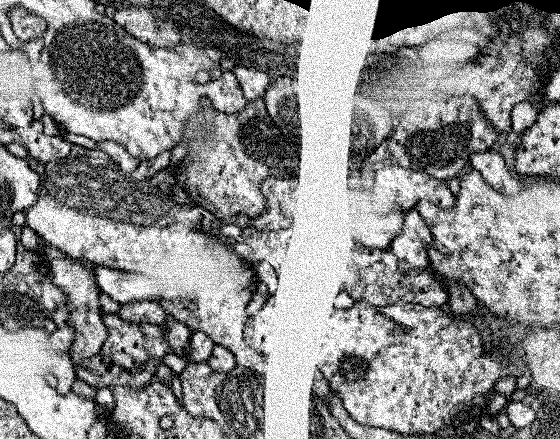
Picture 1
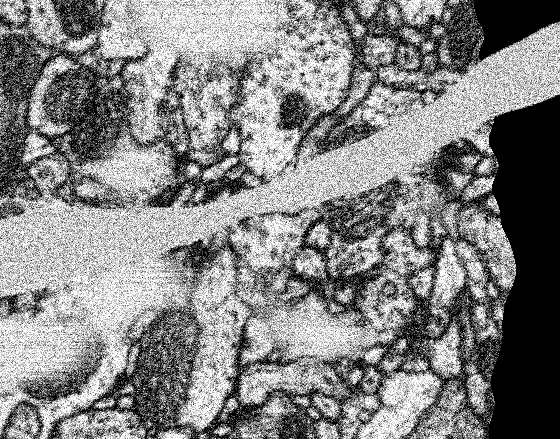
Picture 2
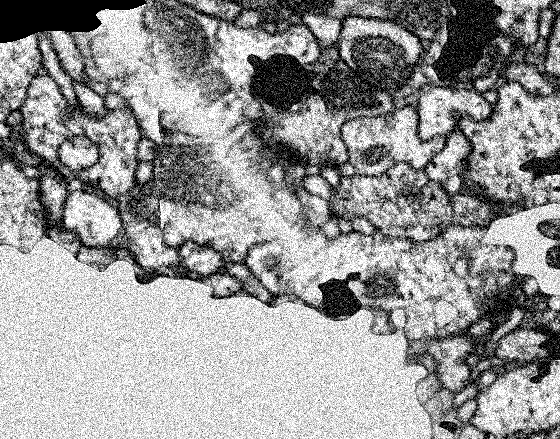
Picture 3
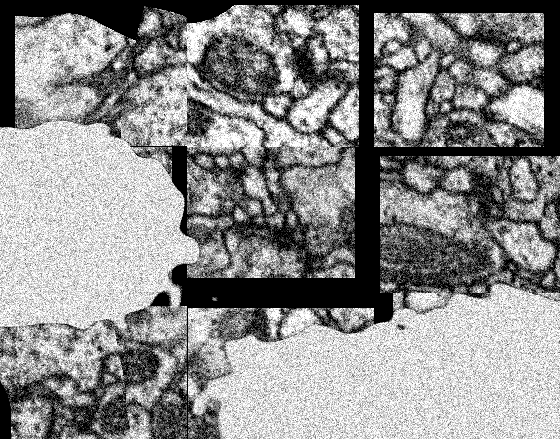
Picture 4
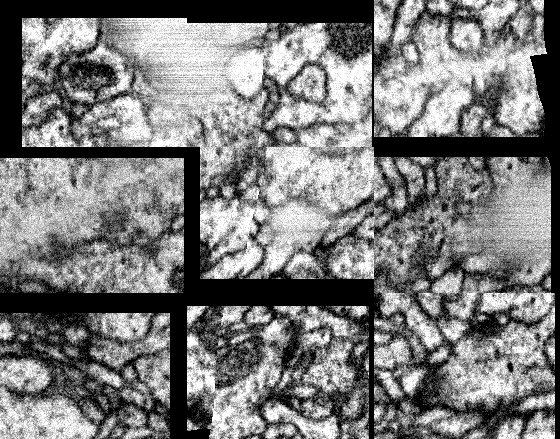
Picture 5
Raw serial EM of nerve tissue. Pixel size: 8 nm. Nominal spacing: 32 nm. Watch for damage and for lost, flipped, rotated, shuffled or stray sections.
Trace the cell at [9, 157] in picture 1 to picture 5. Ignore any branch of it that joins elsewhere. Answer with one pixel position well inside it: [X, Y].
[442, 116]

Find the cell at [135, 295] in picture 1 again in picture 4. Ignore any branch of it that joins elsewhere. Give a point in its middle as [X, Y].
[422, 178]

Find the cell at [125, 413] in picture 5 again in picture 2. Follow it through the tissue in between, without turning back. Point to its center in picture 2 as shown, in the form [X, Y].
[407, 57]

